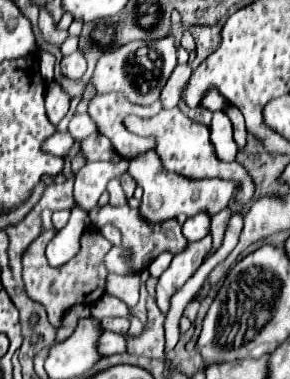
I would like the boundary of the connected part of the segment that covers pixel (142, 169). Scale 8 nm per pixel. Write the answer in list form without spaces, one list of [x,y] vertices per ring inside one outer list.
[[[147,151],[135,159],[129,161],[129,175],[137,181],[137,185],[143,187],[143,196],[139,206],[140,215],[149,223],[161,223],[167,219],[175,219],[177,215],[185,213],[187,217],[193,217],[201,211],[215,215],[217,211],[225,209],[235,183],[225,179],[187,179],[177,173],[169,173],[163,169],[159,157],[155,151]]]

